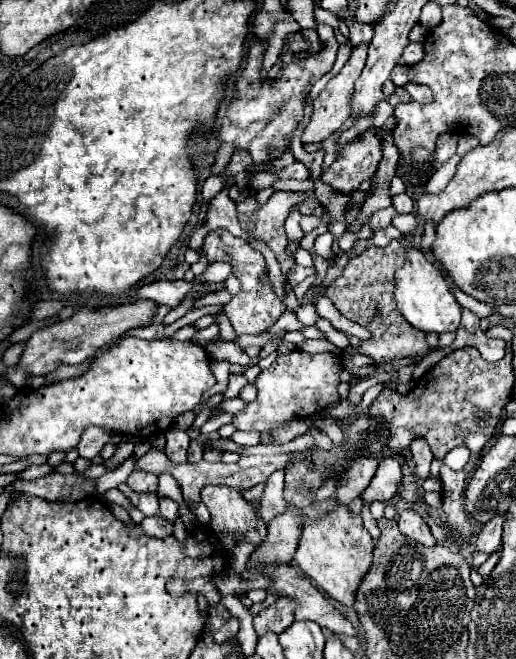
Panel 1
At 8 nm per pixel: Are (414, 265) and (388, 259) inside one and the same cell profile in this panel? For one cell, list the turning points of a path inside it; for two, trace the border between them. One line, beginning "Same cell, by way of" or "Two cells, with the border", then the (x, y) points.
Two cells, with the border (399, 240), (401, 250), (404, 250), (405, 253), (405, 261), (394, 275), (394, 301), (396, 301), (398, 311), (406, 319)

